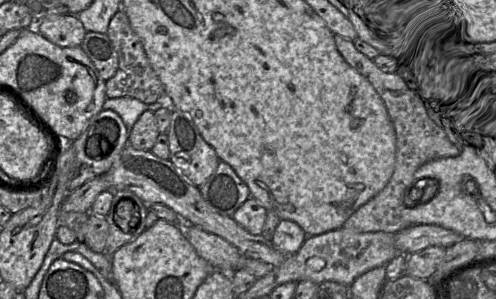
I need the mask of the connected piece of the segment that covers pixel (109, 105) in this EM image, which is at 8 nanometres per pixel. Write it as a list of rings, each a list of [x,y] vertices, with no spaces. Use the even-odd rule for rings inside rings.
[[[163,96],[160,97],[157,101],[151,104],[146,104],[141,102],[138,99],[131,98],[131,97],[120,97],[120,98],[106,98],[104,101],[104,104],[102,106],[102,109],[104,110],[113,110],[115,111],[123,120],[127,130],[128,130],[128,136],[129,136],[129,131],[139,118],[139,116],[144,112],[144,111],[152,111],[155,112],[157,109],[161,107],[169,106],[169,102],[167,102],[167,97]]]

